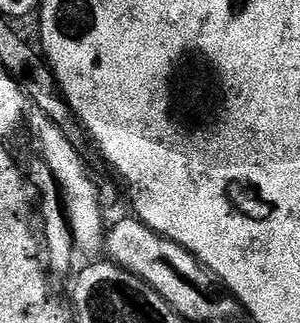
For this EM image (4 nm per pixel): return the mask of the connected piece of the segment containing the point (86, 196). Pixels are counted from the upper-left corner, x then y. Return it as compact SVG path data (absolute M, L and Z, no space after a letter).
M31 107L24 117L25 127L30 127L30 134L34 138L34 144L38 147L41 163L48 166L48 170L52 170L52 174L58 183L58 190L62 194L62 203L66 210L66 220L70 223L72 238L74 239L74 247L79 253L94 252L103 247L108 231L108 220L102 217L102 196L98 193L98 184L90 177L90 172L86 169L86 164L82 161L82 156L78 153L78 148L74 145L75 141L67 136L62 128L56 126L56 122L52 122L52 118L48 118L48 114L43 114L39 108Z

